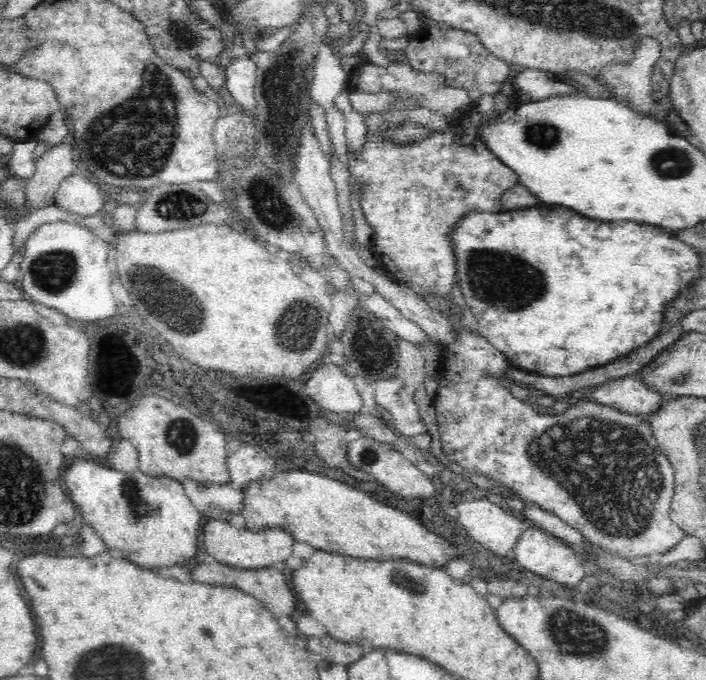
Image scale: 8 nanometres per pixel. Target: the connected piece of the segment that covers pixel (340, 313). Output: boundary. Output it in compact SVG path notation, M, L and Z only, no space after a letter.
M354 275L350 276L349 284L351 284L349 287L334 290L331 294L332 311L329 314L327 334L337 340L340 340L348 324L350 313L358 307L358 300L362 296L372 296L376 289L369 282Z

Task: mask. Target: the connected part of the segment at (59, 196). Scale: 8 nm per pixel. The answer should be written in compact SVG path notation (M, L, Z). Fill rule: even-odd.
M80 169L67 176L58 187L54 204L67 212L92 216L103 213L106 198L98 188L98 182L87 171Z

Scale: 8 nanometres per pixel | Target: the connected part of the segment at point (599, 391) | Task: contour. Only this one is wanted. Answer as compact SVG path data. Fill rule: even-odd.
M636 376L608 379L591 389L592 393L582 398L594 398L598 403L632 415L650 415L664 403L661 393L650 389Z

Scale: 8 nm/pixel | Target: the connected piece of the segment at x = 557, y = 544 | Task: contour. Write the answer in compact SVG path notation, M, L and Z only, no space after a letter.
M530 528L522 532L512 550L511 556L518 566L526 568L526 570L530 570L530 572L538 574L542 578L554 580L556 583L573 589L576 589L577 585L585 577L584 559L581 557L581 553L575 547L571 548L542 529Z

